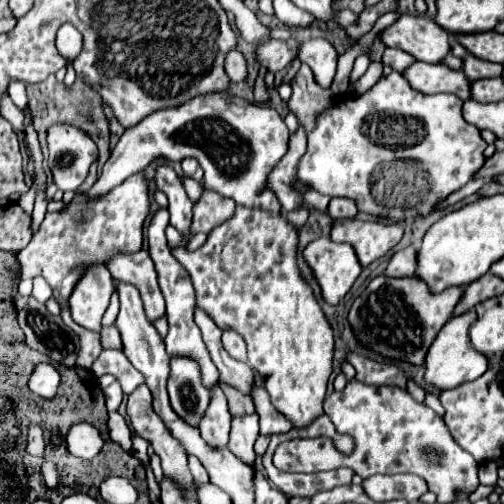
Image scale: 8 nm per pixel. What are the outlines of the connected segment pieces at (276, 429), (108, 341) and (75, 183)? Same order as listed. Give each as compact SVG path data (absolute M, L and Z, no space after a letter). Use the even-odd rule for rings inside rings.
M255 386L253 400L255 400L257 414L261 418L261 434L271 436L271 434L279 434L279 432L289 432L293 428L293 424L289 424L289 420L285 420L285 416L281 416L277 412L277 408L273 408L265 388Z
M103 326L101 330L101 346L103 348L117 348L121 350L121 334L117 332L117 326Z
M49 128L49 168L59 190L77 190L87 178L91 164L97 160L95 142L79 128Z

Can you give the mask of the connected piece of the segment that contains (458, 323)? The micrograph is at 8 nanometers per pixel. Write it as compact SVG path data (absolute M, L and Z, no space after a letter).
M469 310L461 316L453 316L453 320L449 320L449 324L445 324L445 328L441 328L441 332L433 340L433 344L429 346L429 352L425 356L423 380L429 386L433 386L437 390L449 390L449 388L455 388L457 384L479 378L487 370L487 358L481 352L477 352L469 340L469 328L475 322L475 318L477 318L475 310Z

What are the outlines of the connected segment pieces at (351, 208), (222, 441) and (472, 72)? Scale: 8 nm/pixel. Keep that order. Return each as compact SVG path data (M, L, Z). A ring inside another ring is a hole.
M331 198L329 202L329 208L327 208L327 214L333 218L333 220L351 220L357 216L357 206L353 200L347 200L347 198Z
M215 384L213 392L211 392L209 406L207 406L205 416L201 418L201 424L199 424L203 440L209 442L211 446L227 446L229 422L231 422L231 414L227 412L225 394L219 388L219 384Z
M471 54L463 56L463 72L471 78L471 80L481 80L481 78L497 78L503 72L501 64L495 62L487 62L481 58L475 58Z

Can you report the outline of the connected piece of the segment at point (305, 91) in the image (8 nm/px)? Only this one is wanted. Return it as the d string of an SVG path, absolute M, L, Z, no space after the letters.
M307 64L299 68L291 86L293 86L293 94L289 100L289 108L295 112L297 120L305 126L305 130L311 132L315 126L315 116L323 112L327 106L331 106L335 96L331 90L321 88L313 80L313 72Z

